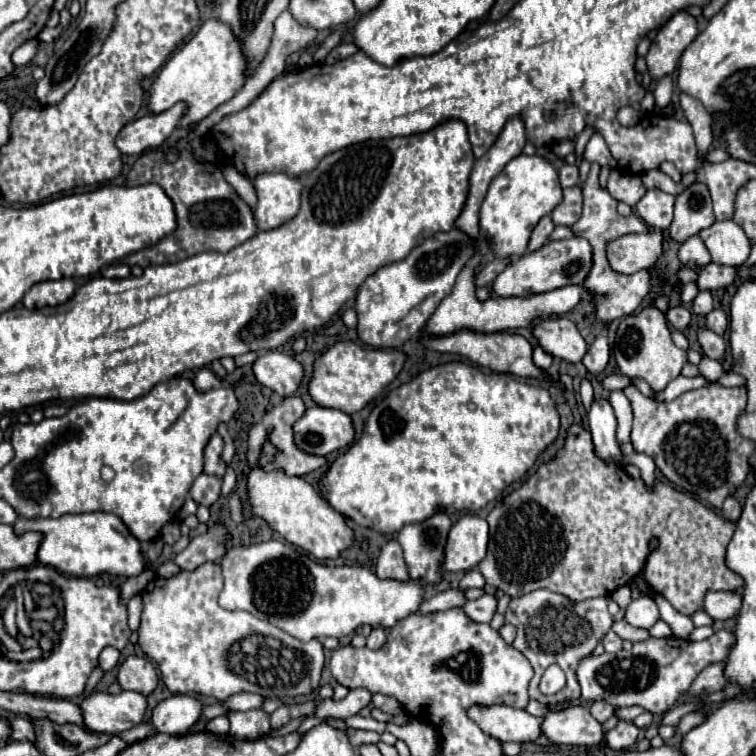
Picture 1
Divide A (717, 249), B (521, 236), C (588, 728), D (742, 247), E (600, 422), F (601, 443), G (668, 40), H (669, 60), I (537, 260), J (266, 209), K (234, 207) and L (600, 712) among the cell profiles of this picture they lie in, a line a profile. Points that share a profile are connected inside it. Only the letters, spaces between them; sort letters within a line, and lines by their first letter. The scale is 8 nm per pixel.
A D
B
C
E F
G H
I
J
K
L

